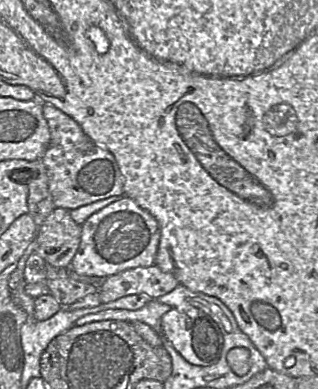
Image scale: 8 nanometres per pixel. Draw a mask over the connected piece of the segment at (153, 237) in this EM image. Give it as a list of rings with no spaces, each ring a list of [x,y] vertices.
[[[124,196],[92,214],[81,228],[80,244],[69,266],[78,275],[107,278],[155,263],[160,241],[158,222],[129,197]]]

